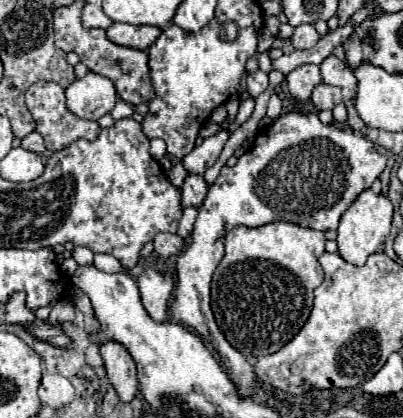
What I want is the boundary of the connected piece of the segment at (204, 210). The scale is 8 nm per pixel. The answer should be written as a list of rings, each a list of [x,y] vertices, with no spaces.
[[[288,113],[274,121],[268,131],[256,137],[254,149],[246,151],[234,167],[224,165],[218,179],[208,187],[204,205],[198,211],[190,243],[176,261],[176,291],[170,315],[206,339],[228,367],[240,399],[256,393],[256,375],[246,357],[236,351],[218,329],[210,309],[210,281],[224,257],[224,233],[236,225],[260,227],[272,221],[288,221],[318,231],[338,229],[342,213],[354,199],[370,189],[386,167],[386,149],[368,137],[320,123],[316,113]]]

